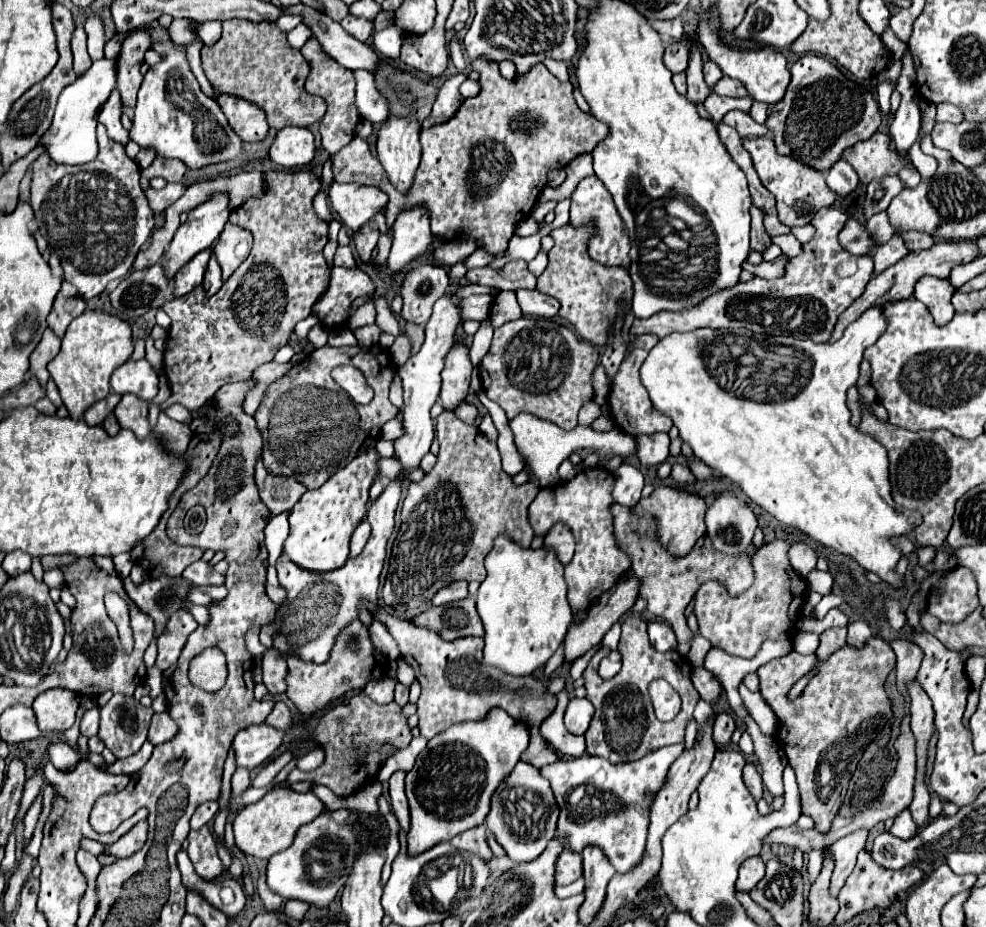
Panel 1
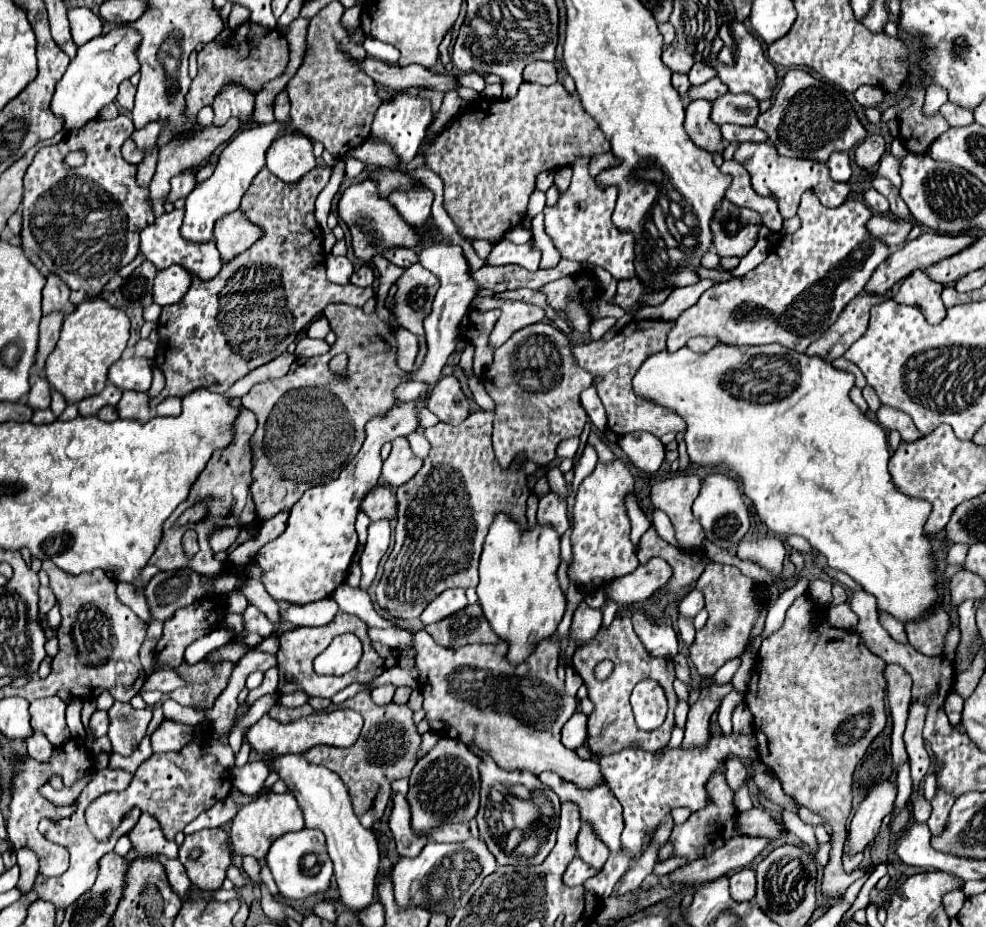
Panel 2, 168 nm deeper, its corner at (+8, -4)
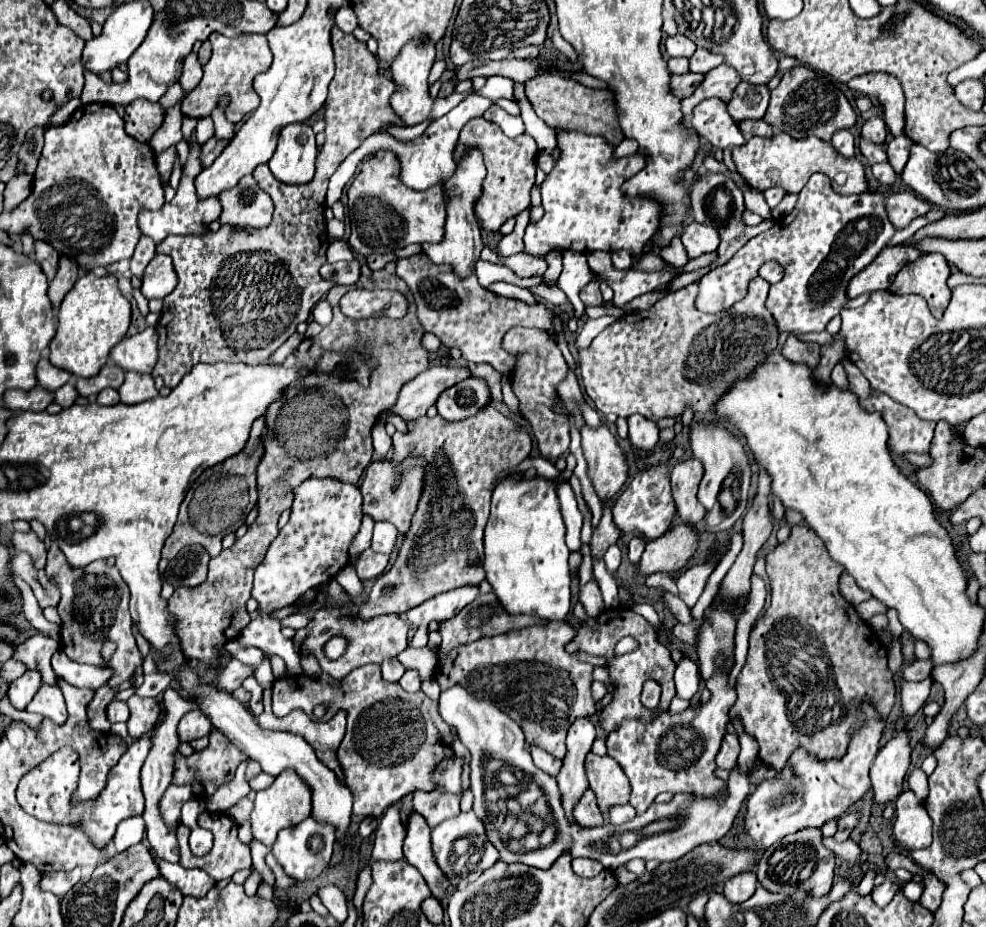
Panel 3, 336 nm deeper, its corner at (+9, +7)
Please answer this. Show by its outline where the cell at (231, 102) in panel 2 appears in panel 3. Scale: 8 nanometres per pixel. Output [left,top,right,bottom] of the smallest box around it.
[182,34,272,124]

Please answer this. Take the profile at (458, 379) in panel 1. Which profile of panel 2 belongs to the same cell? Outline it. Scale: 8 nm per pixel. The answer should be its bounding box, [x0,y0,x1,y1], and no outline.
[427,375,469,425]

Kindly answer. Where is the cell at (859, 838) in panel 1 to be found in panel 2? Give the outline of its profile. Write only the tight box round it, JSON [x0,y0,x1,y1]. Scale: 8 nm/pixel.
[847,781,897,855]

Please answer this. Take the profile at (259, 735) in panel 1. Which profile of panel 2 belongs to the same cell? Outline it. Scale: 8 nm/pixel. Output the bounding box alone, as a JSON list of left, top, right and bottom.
[245,709,363,755]

